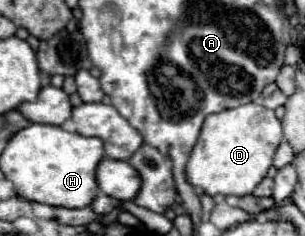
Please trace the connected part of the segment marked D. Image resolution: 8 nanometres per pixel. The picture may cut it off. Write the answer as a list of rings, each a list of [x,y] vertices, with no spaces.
[[[246,103],[236,109],[212,113],[204,119],[200,137],[186,165],[186,179],[202,193],[214,195],[250,195],[266,177],[276,147],[282,143],[282,125],[272,109]]]

